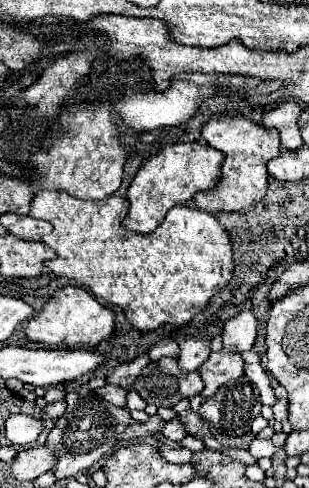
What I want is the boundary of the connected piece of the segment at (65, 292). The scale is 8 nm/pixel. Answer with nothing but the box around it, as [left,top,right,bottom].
[23,286,115,346]

